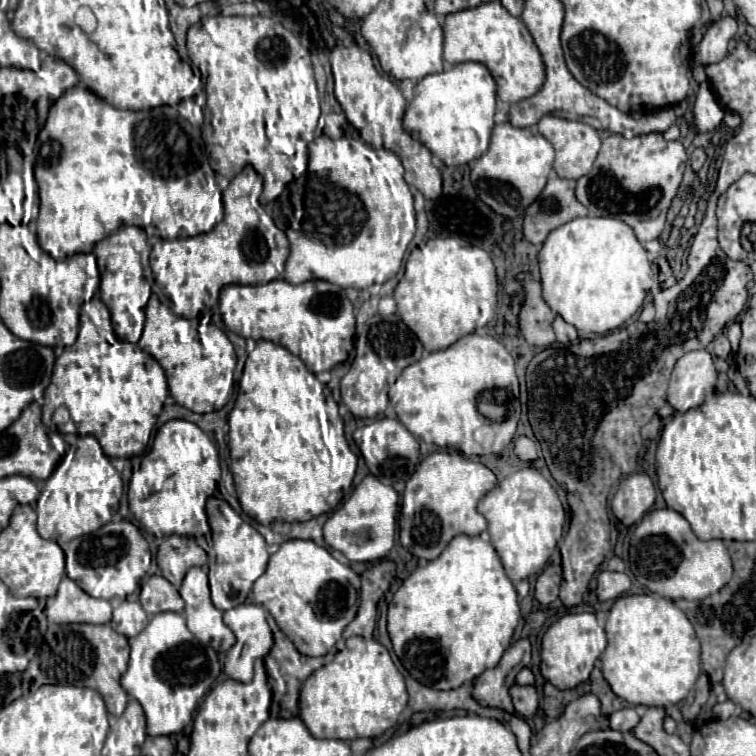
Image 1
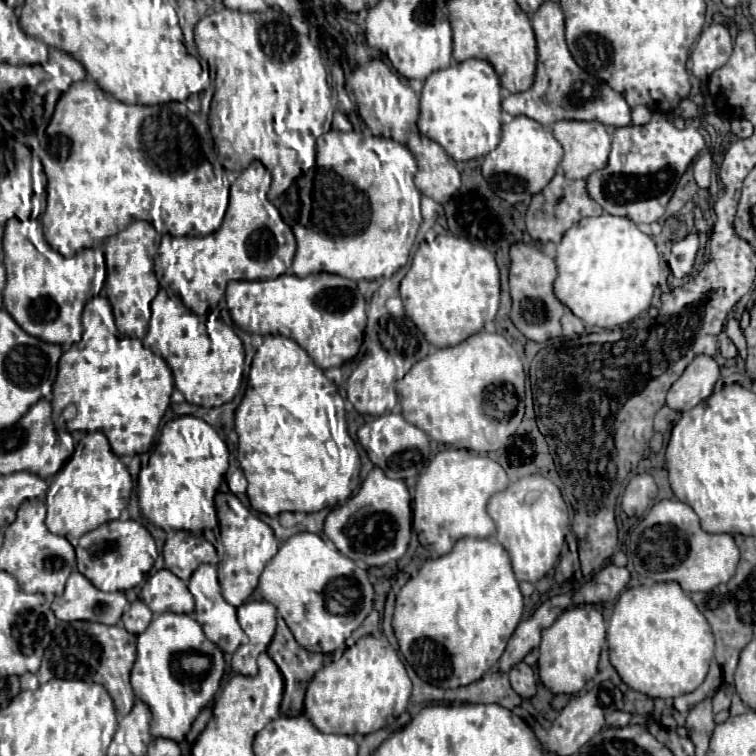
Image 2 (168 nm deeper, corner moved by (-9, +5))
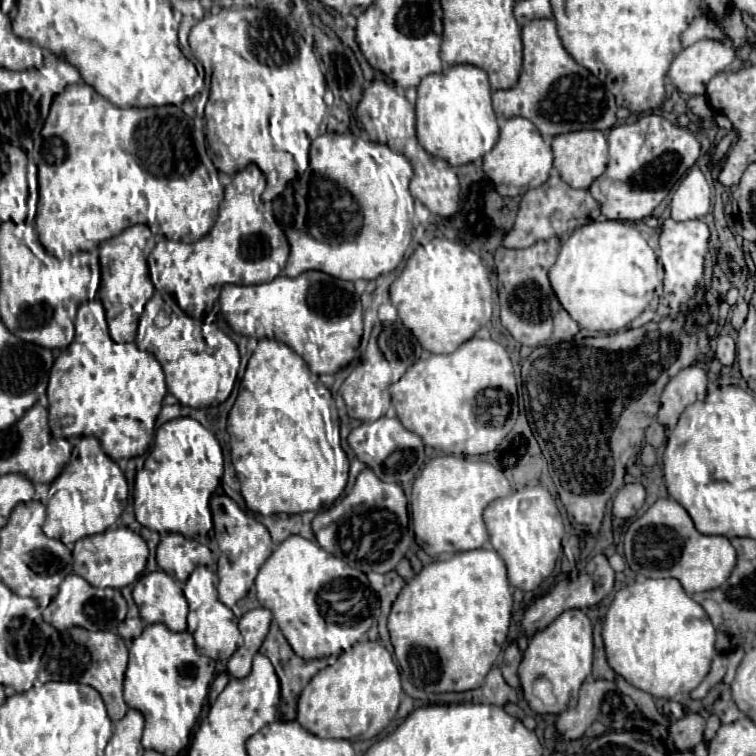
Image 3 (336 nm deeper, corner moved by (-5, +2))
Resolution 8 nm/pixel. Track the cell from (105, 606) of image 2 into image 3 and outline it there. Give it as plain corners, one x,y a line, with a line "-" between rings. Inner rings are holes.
69,574
61,586
59,586
59,594
51,600
51,604
45,608
43,618
53,624
57,630
67,630
73,626
81,626
85,630
111,630
113,634
117,632
119,622
125,620
127,614
127,602
121,596
119,590
115,588
95,588
89,582
85,582
83,578
79,578
77,574

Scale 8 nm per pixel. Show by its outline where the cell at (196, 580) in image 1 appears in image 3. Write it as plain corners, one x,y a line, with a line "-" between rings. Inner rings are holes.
197,566
189,580
185,582
185,598
189,604
187,614
187,632
195,638
195,646
199,646
199,654
207,654
213,660
229,660
231,654
243,644
243,636
237,628
237,618
225,604
217,598
215,574
207,566

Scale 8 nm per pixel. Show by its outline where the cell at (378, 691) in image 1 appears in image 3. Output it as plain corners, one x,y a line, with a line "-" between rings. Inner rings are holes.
369,640
357,642
303,688
297,706
297,722
319,738
369,740
395,718
401,694
399,670
385,646

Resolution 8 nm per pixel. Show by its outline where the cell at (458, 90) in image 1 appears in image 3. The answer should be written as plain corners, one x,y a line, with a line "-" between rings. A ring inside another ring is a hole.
457,64
439,74
429,74
417,86
417,138
419,144
435,158
447,160
451,166
469,164
473,160
483,158
499,138
497,118
491,106
491,88
487,74
471,64

